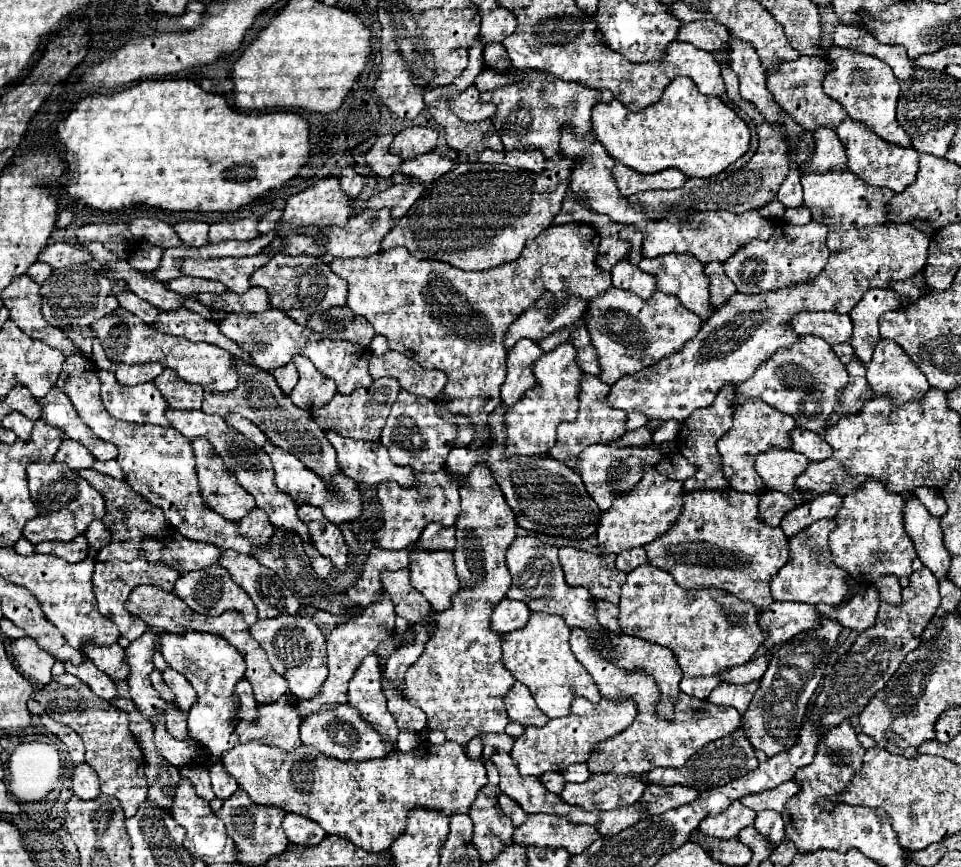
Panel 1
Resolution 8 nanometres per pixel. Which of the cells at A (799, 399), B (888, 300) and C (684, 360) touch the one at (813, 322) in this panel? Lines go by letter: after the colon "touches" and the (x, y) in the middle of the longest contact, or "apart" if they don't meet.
A: touches (818, 337)
B: touches (852, 326)
C: touches (811, 310)

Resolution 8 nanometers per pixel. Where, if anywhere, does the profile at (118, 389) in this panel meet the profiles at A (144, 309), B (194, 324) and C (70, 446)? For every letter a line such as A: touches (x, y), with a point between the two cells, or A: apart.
A: apart
B: apart
C: apart

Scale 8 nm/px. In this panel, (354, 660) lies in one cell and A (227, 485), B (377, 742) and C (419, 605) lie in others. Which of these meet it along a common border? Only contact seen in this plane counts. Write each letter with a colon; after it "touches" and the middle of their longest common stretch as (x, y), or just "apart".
A: apart
B: touches (324, 709)
C: touches (391, 600)

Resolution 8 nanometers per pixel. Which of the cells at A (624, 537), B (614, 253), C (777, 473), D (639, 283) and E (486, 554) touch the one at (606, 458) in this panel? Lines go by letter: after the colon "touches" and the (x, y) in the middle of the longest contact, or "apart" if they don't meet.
A: touches (641, 477)
B: apart
C: apart
D: apart
E: apart

